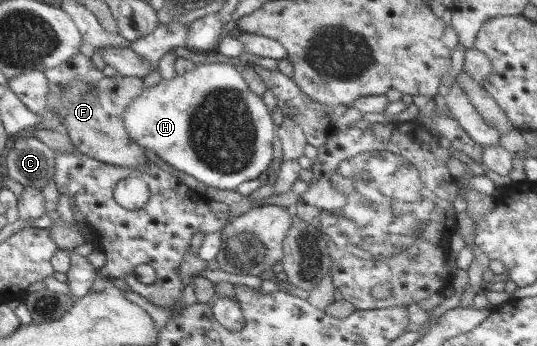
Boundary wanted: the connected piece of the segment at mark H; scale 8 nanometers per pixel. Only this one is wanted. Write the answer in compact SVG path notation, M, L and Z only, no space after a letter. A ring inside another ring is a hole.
M215 62L199 63L187 73L176 74L172 80L161 80L156 86L143 88L126 107L122 118L130 140L142 150L151 150L171 169L185 172L205 187L235 190L239 183L256 179L270 165L277 130L270 114L261 98L248 90L235 66Z

